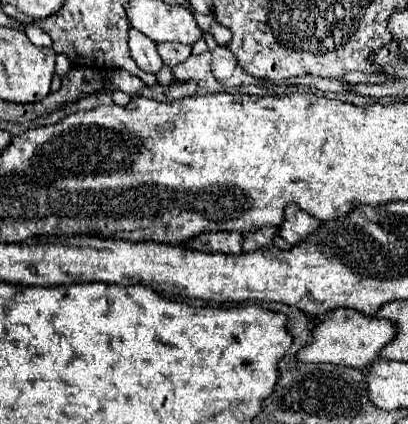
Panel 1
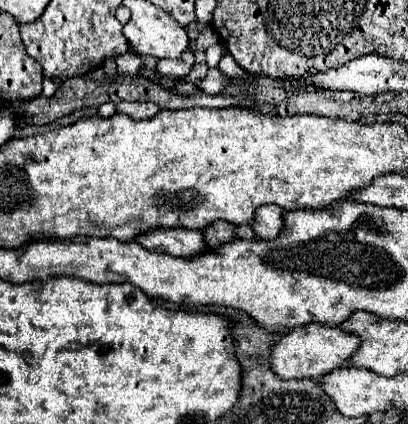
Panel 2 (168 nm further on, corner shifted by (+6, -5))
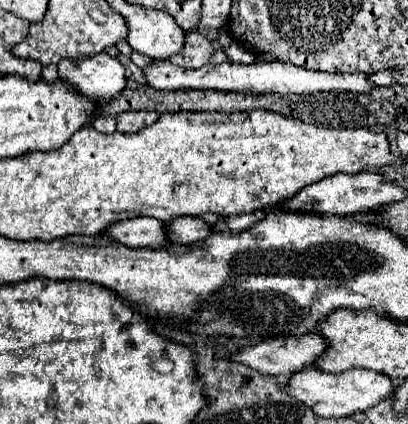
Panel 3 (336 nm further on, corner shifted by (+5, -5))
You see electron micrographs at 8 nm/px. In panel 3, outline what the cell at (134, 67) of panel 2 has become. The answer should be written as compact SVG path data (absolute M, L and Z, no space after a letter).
M107 52L83 56L77 62L63 58L57 66L59 78L89 98L111 100L117 96L117 90L125 88L125 68Z

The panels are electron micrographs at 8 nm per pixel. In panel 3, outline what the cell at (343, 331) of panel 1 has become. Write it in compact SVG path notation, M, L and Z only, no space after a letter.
M315 332L305 334L305 336L279 336L279 338L263 340L257 346L249 346L249 348L245 348L241 352L235 352L231 356L231 360L261 372L263 376L283 376L283 378L287 378L297 370L313 366L315 358L319 358L325 352L325 346L327 346L327 342Z

